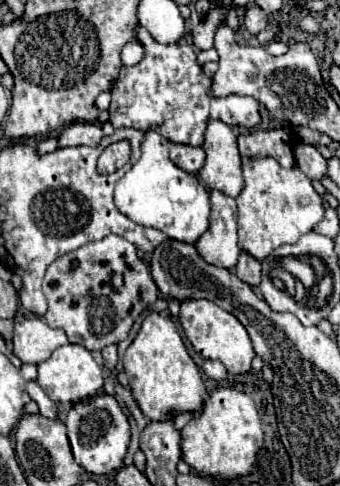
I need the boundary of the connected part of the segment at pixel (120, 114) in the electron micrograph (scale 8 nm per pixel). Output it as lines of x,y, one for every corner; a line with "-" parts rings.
138,29
138,37
144,45
144,59
120,71
118,85
112,89
110,123
118,127
134,127
142,131
162,133
172,143
186,143
192,147
202,145
206,121
222,119
228,125
252,129
260,123
258,101
252,97
230,95
226,99
212,99
208,95
210,79
204,75
196,61
196,53
188,45
162,45
150,37
146,29

